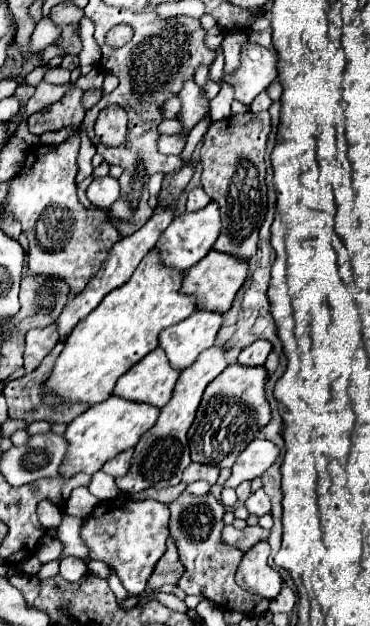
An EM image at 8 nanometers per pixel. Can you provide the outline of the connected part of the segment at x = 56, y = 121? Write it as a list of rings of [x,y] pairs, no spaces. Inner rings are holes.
[[[75,72],[71,74],[71,90],[65,92],[65,96],[55,102],[49,110],[37,112],[29,118],[29,132],[35,136],[41,136],[45,132],[57,132],[61,128],[79,128],[83,122],[83,106],[81,96],[83,90],[75,86]]]

